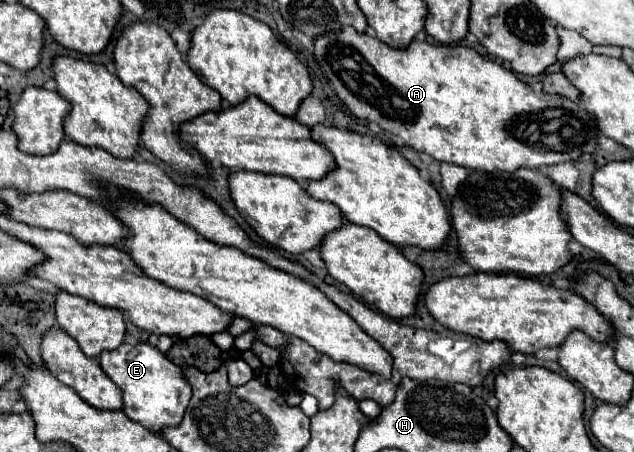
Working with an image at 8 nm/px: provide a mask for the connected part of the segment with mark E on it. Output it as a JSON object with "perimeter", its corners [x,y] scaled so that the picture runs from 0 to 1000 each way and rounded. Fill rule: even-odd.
{"perimeter":[[[194,757],[185,774],[162,774],[159,788],[162,823],[191,858],[194,867],[194,912],[235,947],[238,956],[251,956],[257,942],[279,942],[289,929],[292,903],[301,881],[301,854],[285,827],[285,814],[276,810],[260,783],[226,757],[226,761],[200,761]]]}

